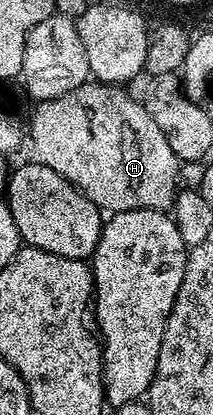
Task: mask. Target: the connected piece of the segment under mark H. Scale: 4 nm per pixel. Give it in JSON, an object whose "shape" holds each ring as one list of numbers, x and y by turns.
{"shape":[[88,83,77,87,73,91,69,91,60,97,54,97,48,101,40,101,34,107,35,114,31,117,31,129,29,125,29,145,35,148,34,156,45,167,53,167,53,171,57,171,57,175,61,175,69,183,73,183,88,197,94,205,99,206,100,210,106,211,108,214,120,213,121,211,137,211,138,209,162,209,170,210,175,203,175,195,177,192,177,184,175,180,179,177,179,168,181,162,175,156,173,147,169,147,169,142,165,140,165,135,161,131,161,127,157,127,157,123,153,123,153,115,149,115,146,104,142,100,134,101,127,94,126,88,118,85,105,85,102,83]]}

